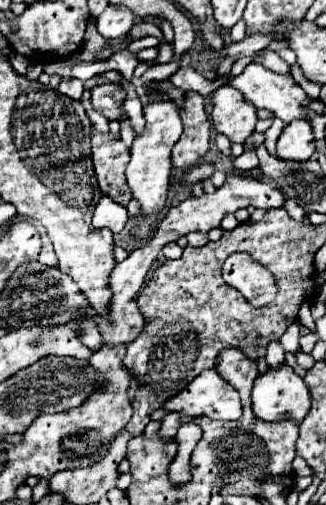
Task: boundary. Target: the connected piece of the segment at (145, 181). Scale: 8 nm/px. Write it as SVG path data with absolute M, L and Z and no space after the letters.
M161 94L161 100L149 100L149 104L143 108L143 114L145 114L147 124L145 124L143 134L139 138L135 138L135 142L131 146L131 162L127 164L127 172L125 172L131 196L133 196L133 200L137 200L137 204L141 208L141 212L137 216L137 226L133 230L135 240L147 240L153 234L151 228L153 228L157 214L165 206L167 184L169 184L169 176L173 172L171 146L179 140L179 136L183 132L175 102L171 102L171 98L165 94Z

